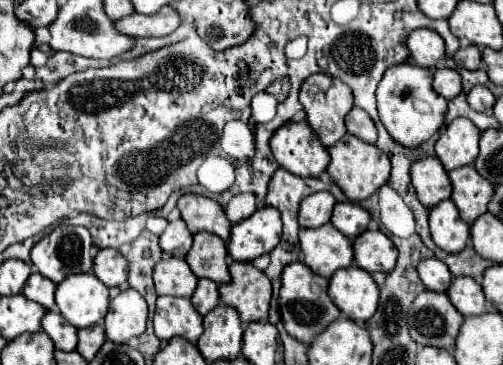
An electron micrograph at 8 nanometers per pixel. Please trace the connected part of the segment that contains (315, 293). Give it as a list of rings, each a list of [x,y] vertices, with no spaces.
[[[291,262],[283,268],[281,274],[281,292],[279,292],[279,308],[285,330],[297,338],[299,342],[309,344],[319,332],[325,330],[339,316],[339,308],[327,296],[327,280],[319,274],[311,272],[303,262]]]

